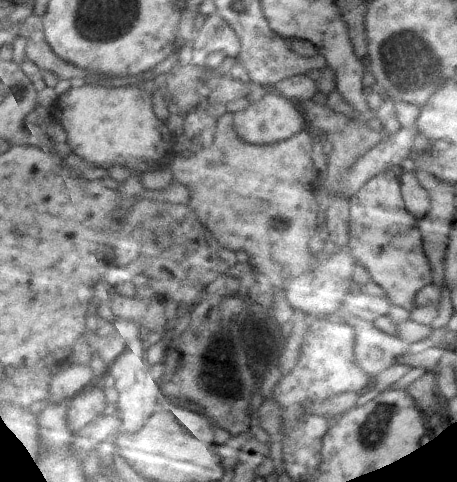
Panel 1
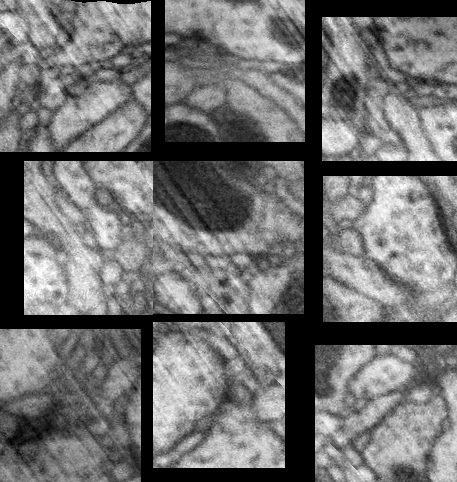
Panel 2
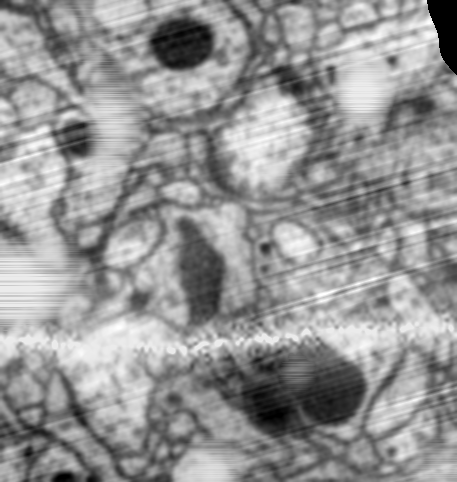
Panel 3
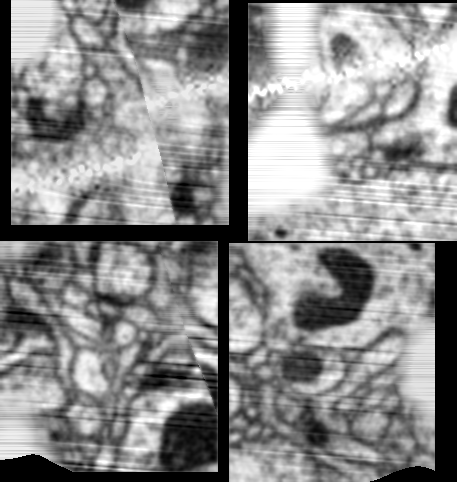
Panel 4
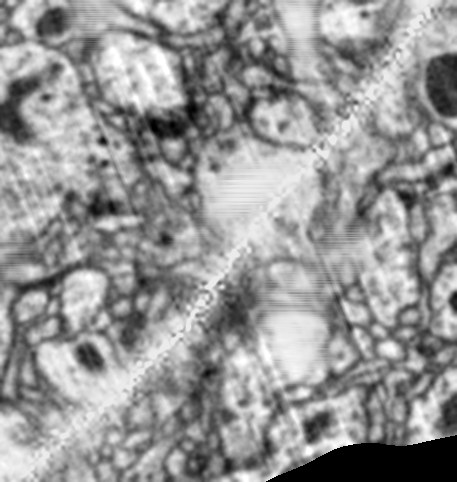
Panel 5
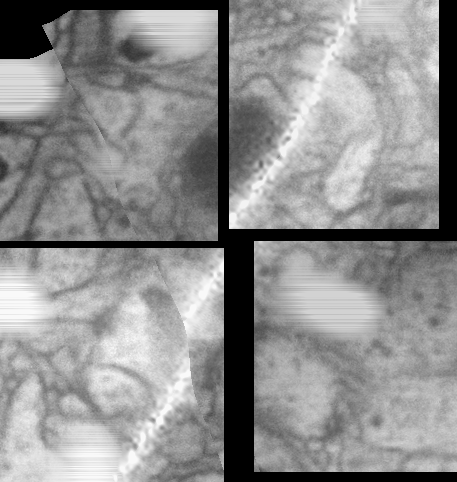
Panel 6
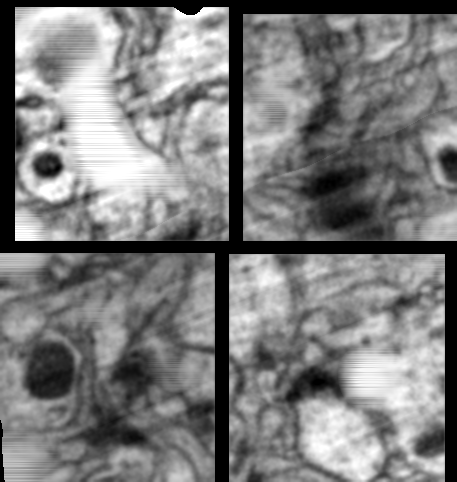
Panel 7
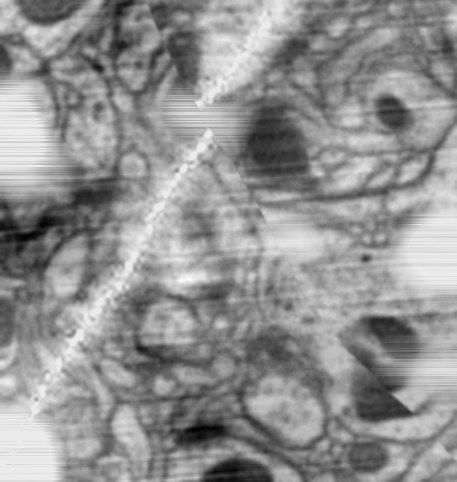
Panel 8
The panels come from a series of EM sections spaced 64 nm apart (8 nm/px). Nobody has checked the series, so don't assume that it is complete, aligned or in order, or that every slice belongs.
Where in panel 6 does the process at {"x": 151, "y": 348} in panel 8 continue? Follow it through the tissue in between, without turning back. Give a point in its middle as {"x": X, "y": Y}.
{"x": 112, "y": 390}

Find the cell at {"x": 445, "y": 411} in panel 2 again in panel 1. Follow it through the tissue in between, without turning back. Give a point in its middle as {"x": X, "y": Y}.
{"x": 267, "y": 58}

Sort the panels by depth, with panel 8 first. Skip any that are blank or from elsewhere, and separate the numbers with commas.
8, 4, 7, 5, 1, 6, 3, 2

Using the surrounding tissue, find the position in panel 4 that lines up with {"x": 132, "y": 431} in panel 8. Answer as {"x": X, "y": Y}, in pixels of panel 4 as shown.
{"x": 94, "y": 379}

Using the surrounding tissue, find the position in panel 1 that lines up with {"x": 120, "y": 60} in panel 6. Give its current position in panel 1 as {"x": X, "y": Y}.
{"x": 389, "y": 396}

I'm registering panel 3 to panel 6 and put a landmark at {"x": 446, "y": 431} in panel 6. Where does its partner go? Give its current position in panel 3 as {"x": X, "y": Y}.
{"x": 395, "y": 44}

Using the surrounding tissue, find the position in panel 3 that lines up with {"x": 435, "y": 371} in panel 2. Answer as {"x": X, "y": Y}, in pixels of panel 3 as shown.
{"x": 74, "y": 262}

